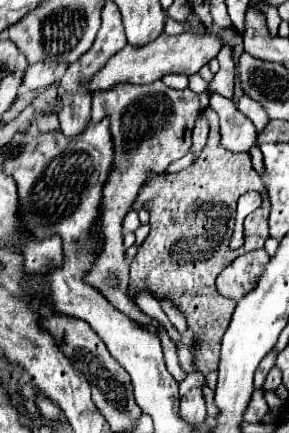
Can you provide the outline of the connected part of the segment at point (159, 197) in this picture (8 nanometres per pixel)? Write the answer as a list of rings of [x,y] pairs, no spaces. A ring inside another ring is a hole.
[[[208,110],[210,134],[200,158],[186,170],[176,174],[152,174],[140,188],[134,210],[142,208],[150,214],[150,234],[146,242],[138,248],[136,260],[130,264],[130,286],[134,292],[146,290],[154,298],[170,300],[186,318],[188,332],[192,336],[192,352],[196,370],[208,374],[218,368],[220,358],[220,338],[228,328],[228,318],[232,318],[236,302],[220,298],[214,280],[232,258],[240,252],[228,248],[228,238],[232,234],[232,224],[236,216],[236,202],[240,194],[256,190],[264,196],[264,204],[258,208],[252,222],[252,250],[262,248],[268,234],[268,214],[270,200],[266,188],[252,168],[250,160],[242,164],[242,154],[228,152],[220,144],[220,128],[216,112]],[[212,230],[220,230],[222,238],[216,242]]]

